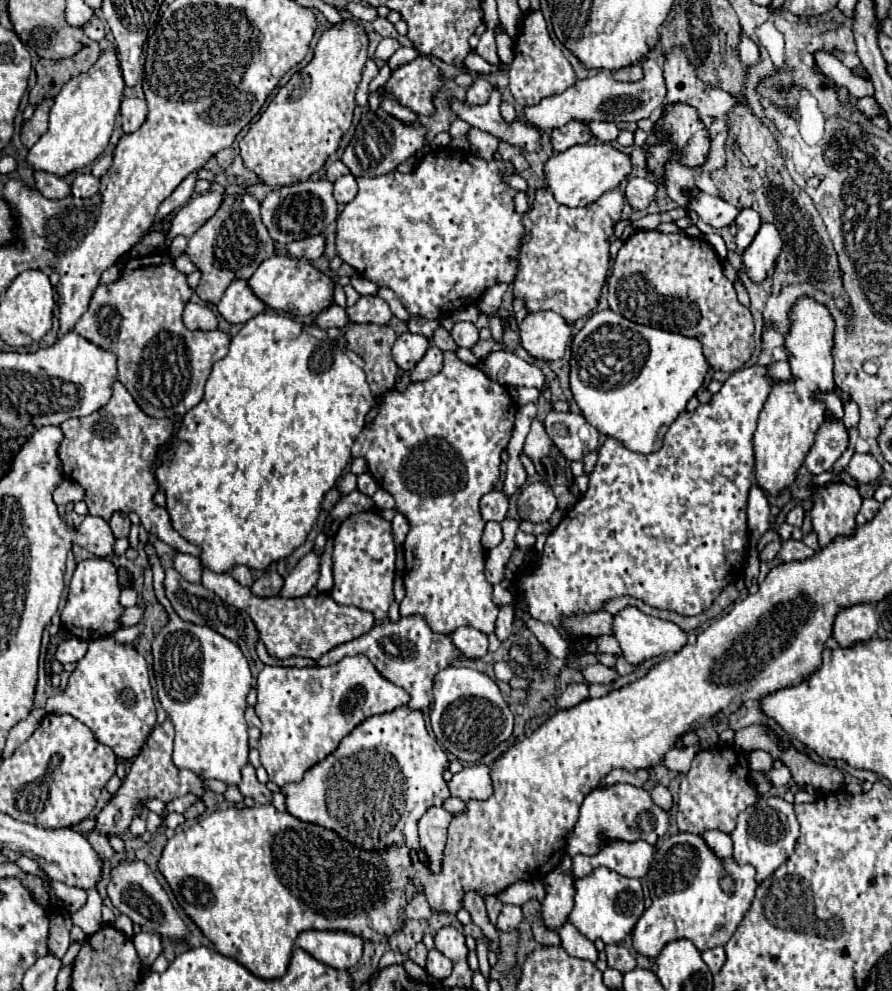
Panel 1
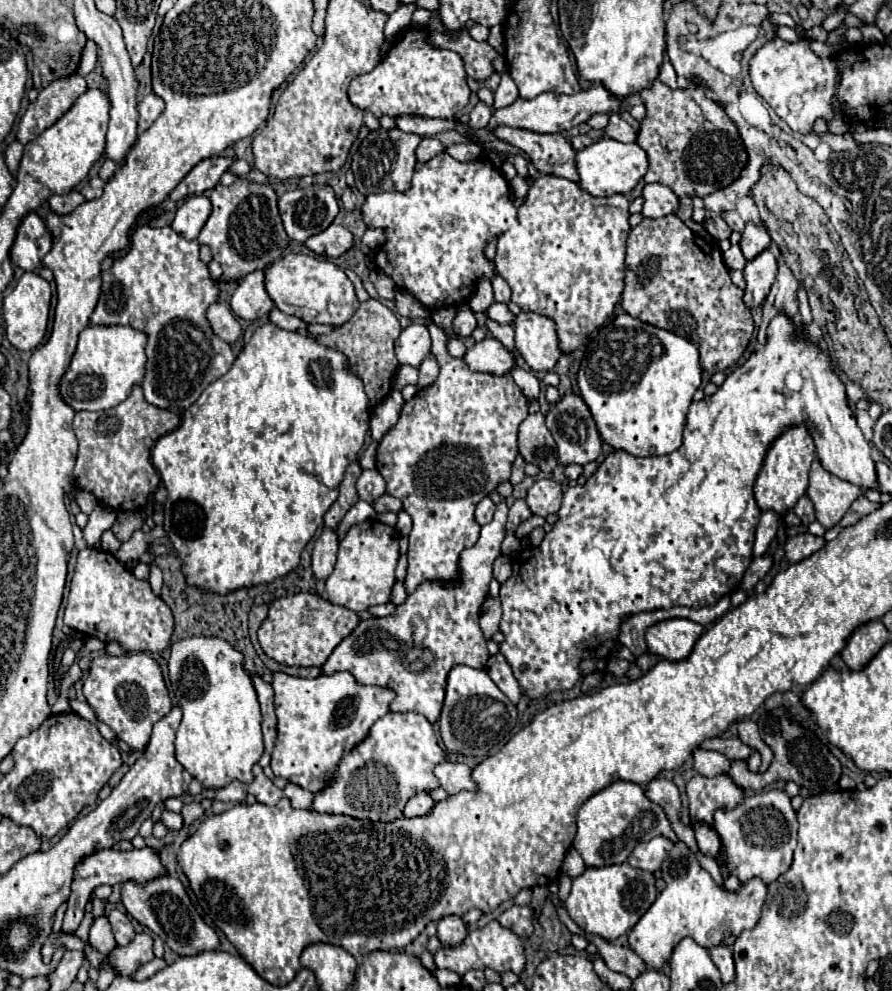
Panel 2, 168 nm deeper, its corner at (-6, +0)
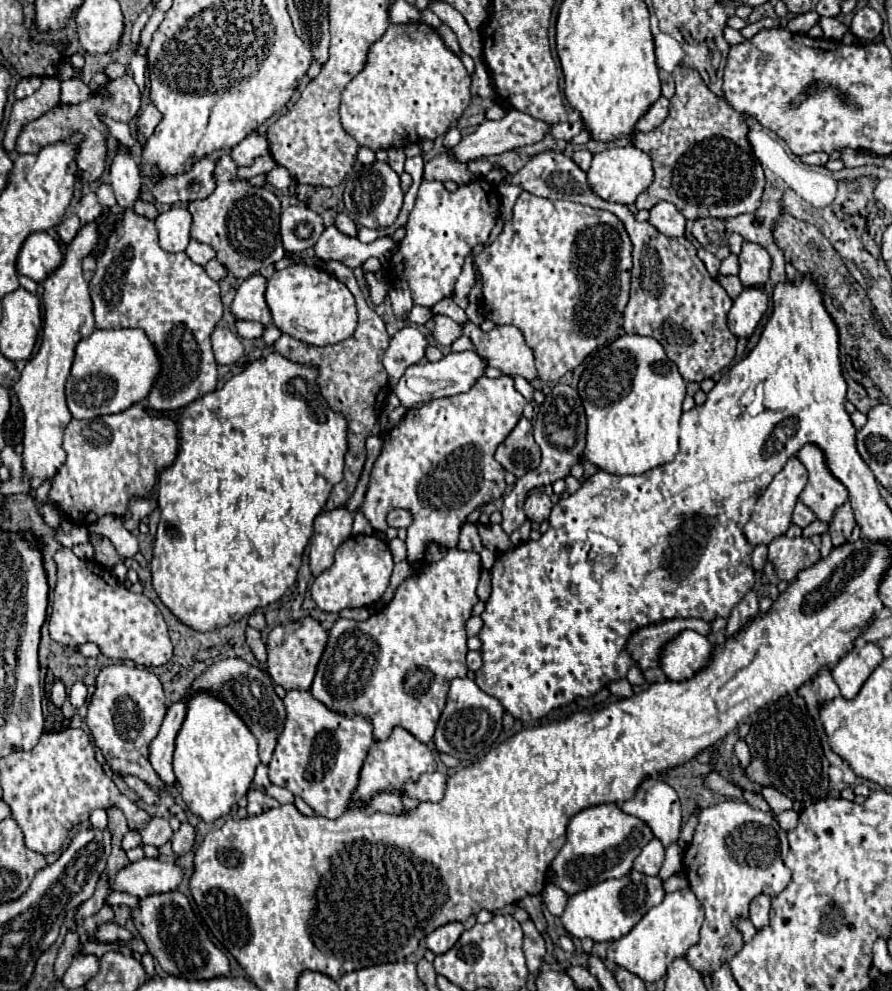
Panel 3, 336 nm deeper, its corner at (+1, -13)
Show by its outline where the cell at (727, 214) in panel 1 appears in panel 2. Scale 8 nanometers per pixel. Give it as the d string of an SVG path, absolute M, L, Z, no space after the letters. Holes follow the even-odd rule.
M732 211L732 213L724 213L724 219L726 219L726 223L728 223L728 227L732 229L732 231L738 231L738 233L742 233L744 231L744 221L742 221L742 217L736 213L736 211Z

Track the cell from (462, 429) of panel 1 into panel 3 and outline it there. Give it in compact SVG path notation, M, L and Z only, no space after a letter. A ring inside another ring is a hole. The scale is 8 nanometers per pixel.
M483 376L467 394L435 398L425 406L407 410L403 420L383 438L383 448L373 466L369 488L365 494L363 514L375 530L385 532L385 514L389 510L403 508L411 512L413 522L407 530L407 562L417 562L417 570L411 576L419 572L425 550L431 544L437 544L441 548L457 548L459 532L467 516L475 508L503 496L505 470L495 460L495 450L501 442L505 442L509 430L513 430L513 426L517 426L517 422L521 420L525 404L527 400L515 390L511 376L501 376L497 380Z

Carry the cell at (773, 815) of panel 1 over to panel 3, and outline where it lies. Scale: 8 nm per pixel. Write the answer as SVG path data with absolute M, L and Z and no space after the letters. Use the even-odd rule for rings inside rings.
M727 800L699 814L693 842L683 856L689 886L705 908L701 940L685 956L693 968L711 974L741 950L743 938L733 928L733 920L735 916L747 916L749 902L755 896L777 896L789 884L791 872L785 866L787 852L787 832L775 816L751 808L743 800Z

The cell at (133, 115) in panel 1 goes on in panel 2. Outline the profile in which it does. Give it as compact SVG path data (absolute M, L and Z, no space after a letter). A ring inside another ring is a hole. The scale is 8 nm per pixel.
M150 93L150 95L146 95L146 97L138 103L138 111L140 111L138 131L142 133L142 131L146 131L146 129L158 119L158 115L164 111L164 101L162 101L158 95Z

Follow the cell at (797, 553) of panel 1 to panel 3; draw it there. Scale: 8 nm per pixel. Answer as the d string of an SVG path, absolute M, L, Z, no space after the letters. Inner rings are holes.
M779 536L769 544L769 562L773 562L775 572L781 580L791 582L795 580L797 572L813 566L821 554L819 554L821 538L787 538Z

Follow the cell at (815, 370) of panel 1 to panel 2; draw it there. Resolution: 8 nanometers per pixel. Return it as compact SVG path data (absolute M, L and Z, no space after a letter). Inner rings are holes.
M792 427L782 433L770 447L762 471L754 483L754 499L762 511L774 511L776 515L784 515L788 509L796 505L796 501L806 493L808 487L808 469L816 457L814 441L804 427Z

